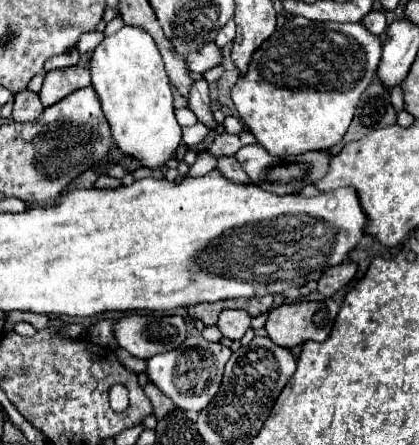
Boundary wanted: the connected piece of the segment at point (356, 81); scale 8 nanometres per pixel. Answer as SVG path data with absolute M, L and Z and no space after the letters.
M291 17L253 53L247 73L243 73L231 89L231 99L241 121L269 155L281 157L331 149L345 135L361 91L365 91L365 87L375 79L379 59L381 41L377 35L367 31L361 21L323 23L305 17Z

